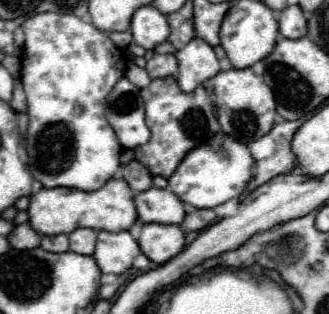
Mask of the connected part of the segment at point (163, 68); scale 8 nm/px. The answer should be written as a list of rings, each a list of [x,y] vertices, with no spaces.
[[[152,55],[148,59],[146,71],[152,79],[156,77],[168,77],[168,75],[176,75],[178,73],[178,61],[174,55]]]

